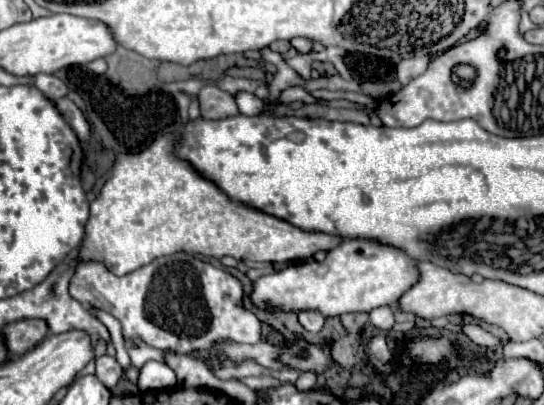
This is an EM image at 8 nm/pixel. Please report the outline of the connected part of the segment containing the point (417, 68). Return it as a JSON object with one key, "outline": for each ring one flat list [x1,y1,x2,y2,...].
{"outline":[[412,57,412,59,402,59,396,65,396,77,402,85,406,85,408,81,412,81,414,77,422,75,426,71,430,63,430,57]]}

